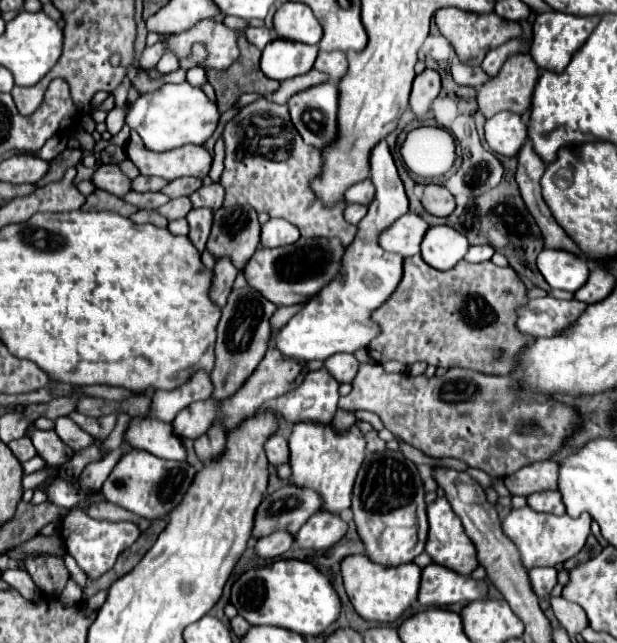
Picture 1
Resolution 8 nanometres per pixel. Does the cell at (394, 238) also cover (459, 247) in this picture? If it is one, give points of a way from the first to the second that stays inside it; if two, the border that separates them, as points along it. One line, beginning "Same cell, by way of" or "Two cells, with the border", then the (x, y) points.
Two cells, with the border (421, 255), (422, 240), (424, 239), (426, 232), (431, 227)

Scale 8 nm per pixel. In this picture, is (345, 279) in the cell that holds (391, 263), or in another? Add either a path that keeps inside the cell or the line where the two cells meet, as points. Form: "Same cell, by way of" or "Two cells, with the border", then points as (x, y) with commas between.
Same cell, by way of (365, 264)

